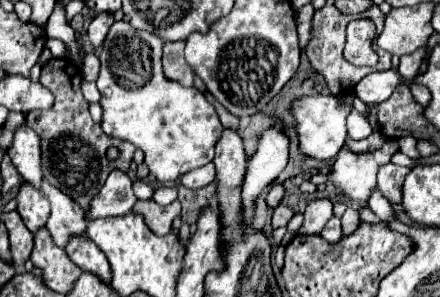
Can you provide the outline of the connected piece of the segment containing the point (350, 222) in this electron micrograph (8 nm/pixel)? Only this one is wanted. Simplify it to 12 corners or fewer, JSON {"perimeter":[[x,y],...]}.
{"perimeter":[[354,206],[342,216],[342,232],[354,232],[360,222]]}

